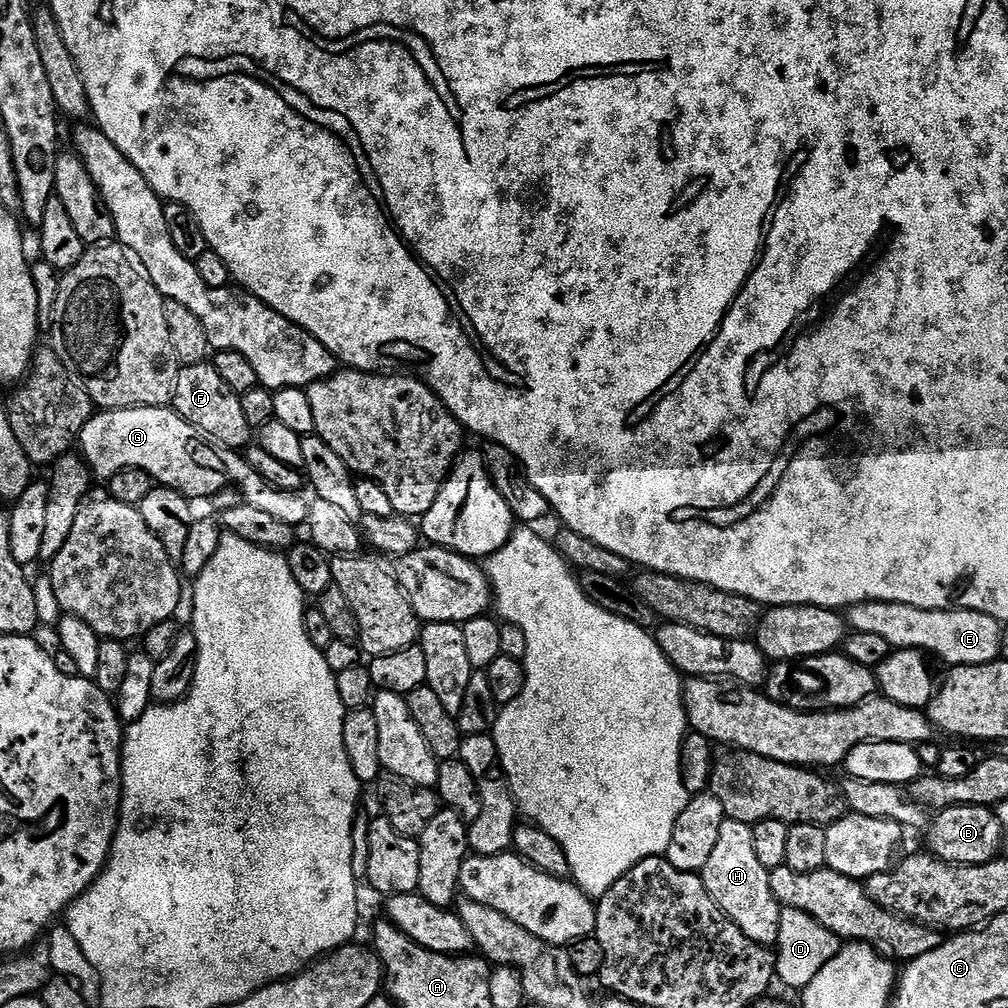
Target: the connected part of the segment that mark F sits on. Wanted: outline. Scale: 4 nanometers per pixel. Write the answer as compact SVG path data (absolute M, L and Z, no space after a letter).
M211 362L186 364L181 367L176 379L176 392L172 396L171 407L209 440L227 448L244 450L253 443L254 429L250 422L246 422L246 414L242 414L240 397L241 393L226 386L226 382L218 375L218 370L214 370Z

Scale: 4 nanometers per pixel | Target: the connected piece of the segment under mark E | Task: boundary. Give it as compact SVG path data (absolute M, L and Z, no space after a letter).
M867 600L853 604L847 609L846 619L852 632L875 634L886 638L890 646L897 648L917 648L928 653L937 661L945 660L948 666L978 666L1001 659L1001 621L990 618L981 612L965 608L946 610L922 610L918 606L906 606L898 602L878 602Z

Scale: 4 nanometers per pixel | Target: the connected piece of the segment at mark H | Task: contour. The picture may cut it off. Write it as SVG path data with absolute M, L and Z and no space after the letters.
M724 819L722 830L718 830L718 843L710 854L706 866L698 873L704 879L710 898L728 917L740 927L742 934L750 942L765 946L775 945L780 933L780 913L782 906L770 884L771 871L758 862L754 850L754 834L751 824Z

